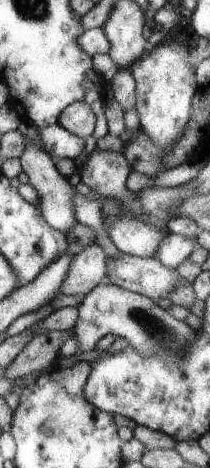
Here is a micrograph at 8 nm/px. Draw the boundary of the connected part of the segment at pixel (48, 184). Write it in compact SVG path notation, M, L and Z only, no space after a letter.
M26 141L26 148L20 160L22 163L22 171L27 173L28 183L39 194L40 202L38 203L38 210L50 227L62 231L66 235L68 231L71 231L71 227L75 223L79 226L74 212L75 186L71 184L69 178L59 173L55 166L56 160L45 153L44 150L40 150L37 146L29 145L28 141Z

